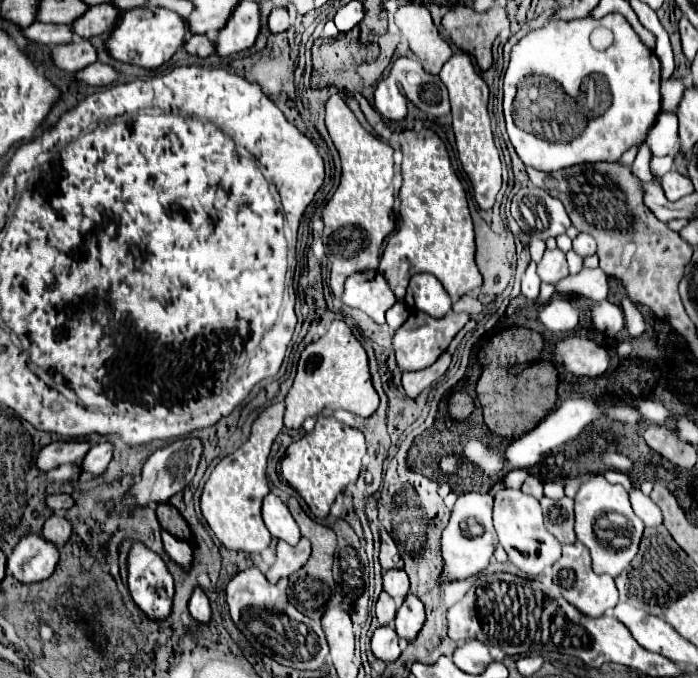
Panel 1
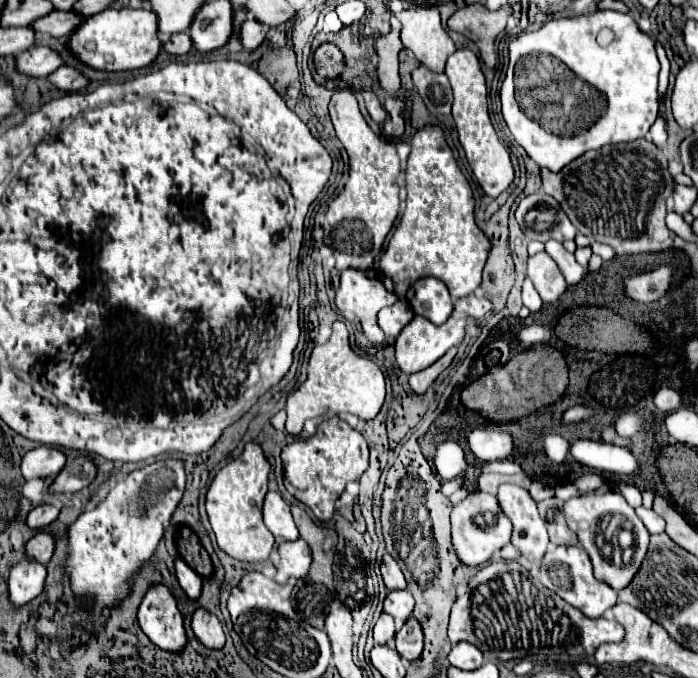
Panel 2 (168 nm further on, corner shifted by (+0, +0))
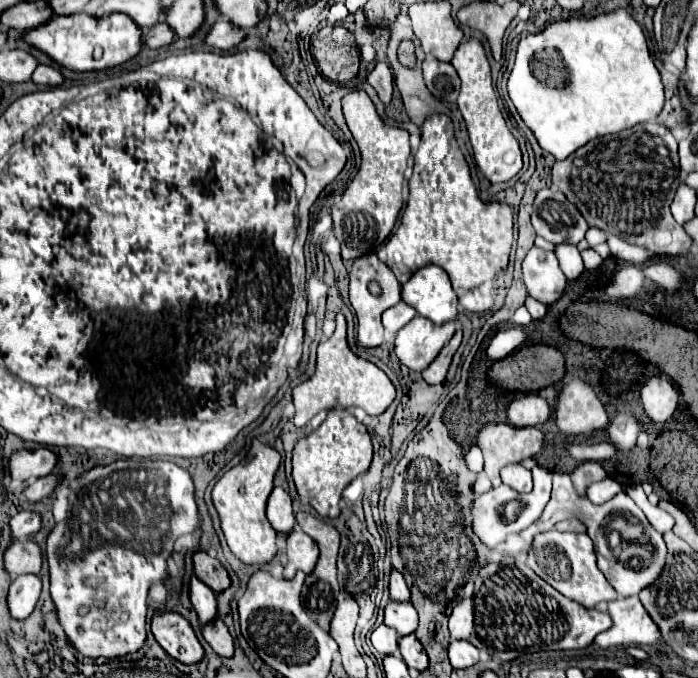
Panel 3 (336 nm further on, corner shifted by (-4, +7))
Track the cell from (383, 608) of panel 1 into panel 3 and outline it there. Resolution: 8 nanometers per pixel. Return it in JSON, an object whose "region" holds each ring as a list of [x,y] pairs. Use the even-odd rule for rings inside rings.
{"region":[[[381,624],[373,634],[371,634],[371,642],[375,646],[375,650],[379,654],[395,654],[399,656],[399,648],[397,648],[397,630]]]}

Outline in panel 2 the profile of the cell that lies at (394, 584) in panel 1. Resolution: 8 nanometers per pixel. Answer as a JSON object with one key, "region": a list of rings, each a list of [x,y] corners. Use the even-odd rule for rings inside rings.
{"region":[[[389,591],[385,605],[383,605],[383,613],[391,615],[401,625],[401,623],[405,623],[405,619],[411,617],[413,605],[415,605],[415,601],[409,595],[409,591]]]}

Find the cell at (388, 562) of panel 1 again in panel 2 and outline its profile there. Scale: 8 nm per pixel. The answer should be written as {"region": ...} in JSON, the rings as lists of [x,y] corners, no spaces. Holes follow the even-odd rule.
{"region":[[[387,553],[383,557],[383,563],[381,563],[381,575],[383,575],[383,581],[387,585],[389,591],[395,591],[395,589],[405,589],[407,583],[405,583],[405,577],[397,565],[397,561]]]}

